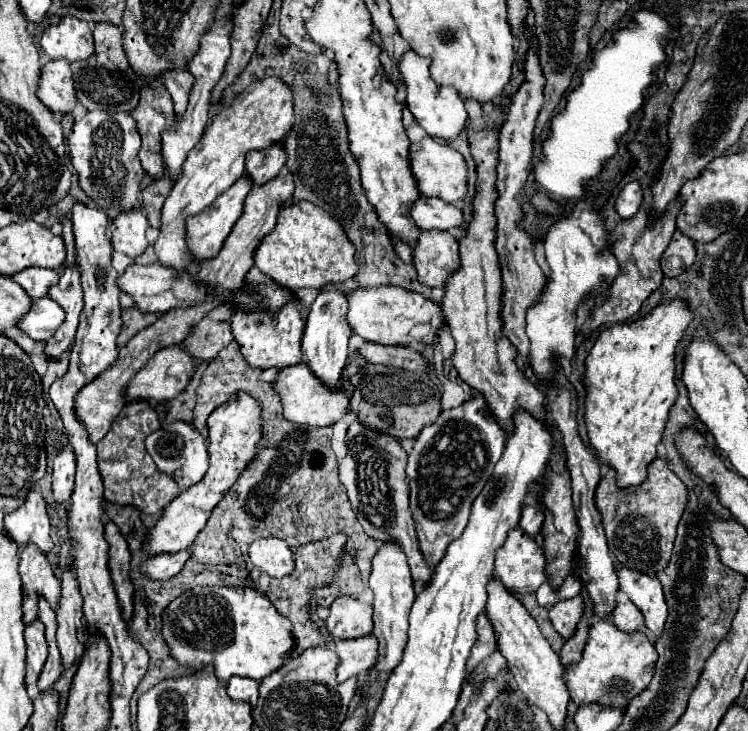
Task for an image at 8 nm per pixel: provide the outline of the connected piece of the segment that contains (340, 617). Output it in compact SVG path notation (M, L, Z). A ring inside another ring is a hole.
M342 596L330 606L326 630L336 640L354 640L372 632L372 606L356 598Z

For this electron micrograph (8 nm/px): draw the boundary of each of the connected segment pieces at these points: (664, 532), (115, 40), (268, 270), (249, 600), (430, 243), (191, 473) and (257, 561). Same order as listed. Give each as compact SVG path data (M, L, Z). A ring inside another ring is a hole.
M664 456L650 462L646 482L638 484L636 488L618 488L616 472L610 468L596 488L596 506L602 514L608 548L612 550L616 562L626 564L632 570L648 572L652 576L664 570L672 554L676 526L682 516L682 510L686 508L686 502L688 488L670 470L668 460Z
M98 22L94 28L94 44L96 52L82 62L72 62L72 74L76 84L76 96L80 104L84 104L88 110L104 110L104 112L128 112L132 114L140 100L140 86L138 86L138 74L130 68L126 60L126 52L122 46L124 28L122 24L108 24Z
M296 202L290 206L282 204L276 226L272 228L272 232L268 236L264 236L264 240L258 244L258 248L254 252L254 264L264 274L268 274L270 278L274 278L276 282L280 282L282 286L286 286L290 290L298 290L298 288L318 288L320 290L326 284L344 282L358 272L358 266L354 262L354 246L346 238L342 226L328 212L314 206L312 202Z
M194 586L174 602L170 602L162 614L162 636L170 648L170 656L178 660L178 664L188 666L194 672L200 672L206 666L214 666L216 678L220 682L228 682L226 690L232 700L250 702L252 706L258 700L258 682L272 674L280 664L290 656L294 648L292 624L278 610L250 586Z
M426 230L420 234L418 244L414 248L414 268L418 270L418 280L430 288L446 288L446 280L450 274L458 270L460 262L460 250L458 250L458 240L454 240L452 234L440 232L440 230Z
M178 420L174 424L170 424L162 436L158 436L158 430L152 432L146 438L146 450L152 456L152 460L156 462L156 466L170 474L176 484L180 486L180 490L186 490L188 486L196 484L198 480L202 480L202 476L208 470L208 450L206 450L206 440L204 436L194 428L194 424Z
M262 538L250 544L250 560L256 568L272 578L282 578L292 574L294 556L290 546L280 538Z

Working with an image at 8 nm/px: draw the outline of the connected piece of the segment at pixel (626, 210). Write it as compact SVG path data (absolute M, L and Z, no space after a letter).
M630 182L624 186L622 194L616 200L616 210L622 218L632 218L638 214L640 206L644 204L644 190L640 182Z

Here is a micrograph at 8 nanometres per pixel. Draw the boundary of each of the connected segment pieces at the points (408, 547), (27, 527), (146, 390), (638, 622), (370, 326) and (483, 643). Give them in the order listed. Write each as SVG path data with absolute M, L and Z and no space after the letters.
M358 418L348 426L346 446L348 446L348 454L342 460L338 460L340 482L348 490L348 498L352 502L352 508L364 532L382 542L396 540L408 556L408 564L410 564L410 572L414 580L420 580L426 584L430 580L432 570L422 560L422 554L418 550L416 528L408 508L410 488L406 480L406 456L408 456L406 450L402 448L398 438L378 430L370 430Z
M32 490L26 496L26 502L12 514L6 516L4 526L8 536L22 550L26 544L34 544L42 554L48 556L54 544L50 538L50 520L46 514L46 502L38 490Z
M166 346L162 348L148 364L146 368L142 368L128 384L126 388L126 400L156 400L156 402L164 402L164 400L172 400L176 398L182 390L186 390L194 370L198 366L198 360L182 346Z
M618 604L612 612L614 616L614 624L622 630L622 632L646 632L646 624L644 624L644 616L642 612L632 604Z
M378 286L358 288L348 292L348 322L364 340L378 344L402 344L402 346L424 346L434 344L440 330L446 326L442 306L434 300L424 298L418 292L410 292L400 286Z
M482 612L482 616L478 616L478 640L472 648L472 656L470 656L470 666L478 666L484 658L488 658L494 650L498 650L496 644L496 632L494 626L490 624L490 618L486 616L486 612Z

